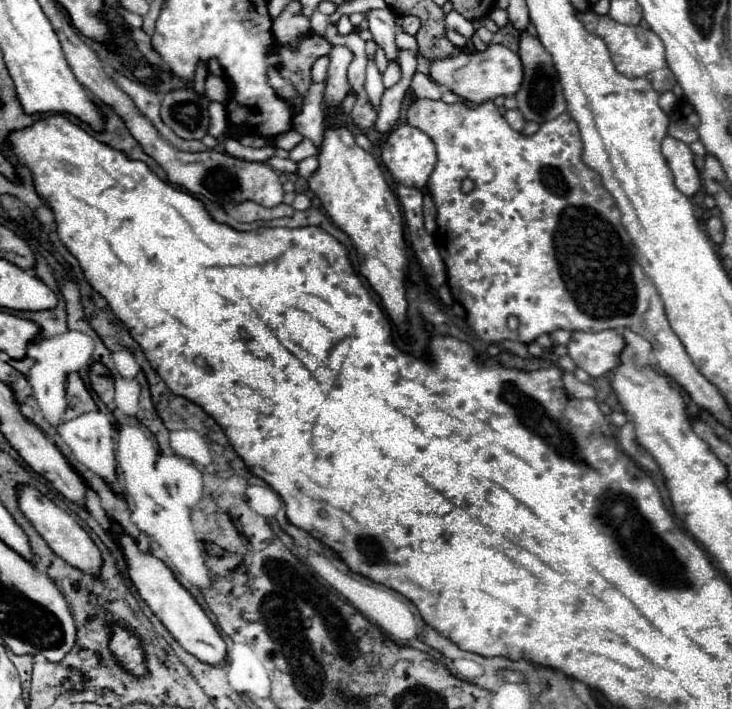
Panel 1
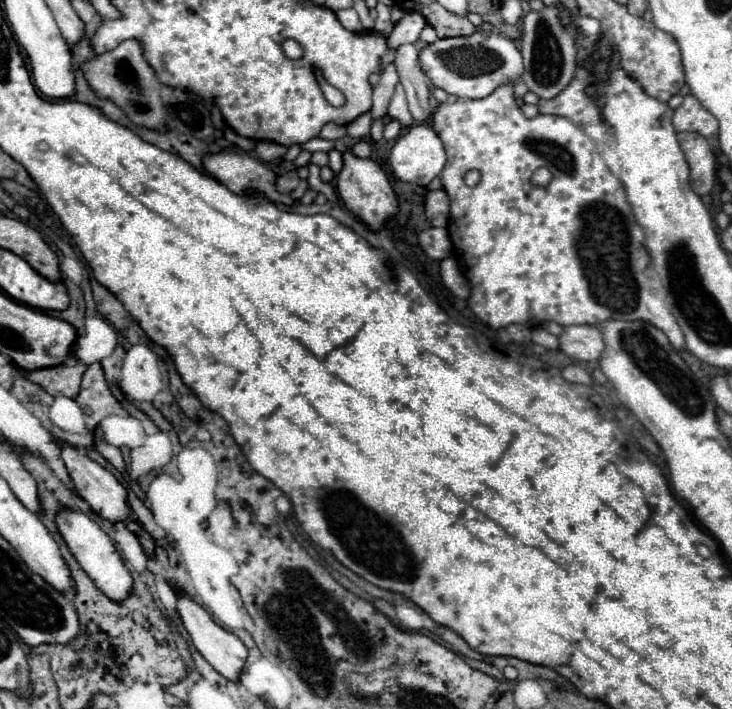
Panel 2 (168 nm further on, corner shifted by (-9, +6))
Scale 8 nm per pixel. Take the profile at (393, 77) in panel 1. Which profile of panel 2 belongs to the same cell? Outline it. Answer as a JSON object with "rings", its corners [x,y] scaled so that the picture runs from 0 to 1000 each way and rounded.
{"rings":[[[541,120],[541,128],[536,134],[536,142],[533,142],[533,151],[530,151],[530,162],[538,165],[541,171],[546,171],[546,176],[555,182],[566,173],[560,157],[557,157],[557,148],[555,148],[555,134],[552,134],[552,126],[546,120]]]}

